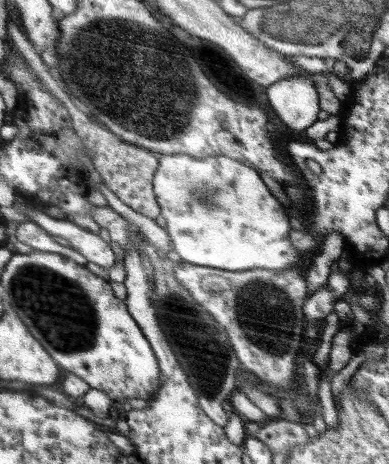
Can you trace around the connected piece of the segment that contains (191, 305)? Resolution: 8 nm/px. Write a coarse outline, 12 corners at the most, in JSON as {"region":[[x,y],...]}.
{"region":[[152,244],[153,305],[201,409],[223,428],[227,333]]}

